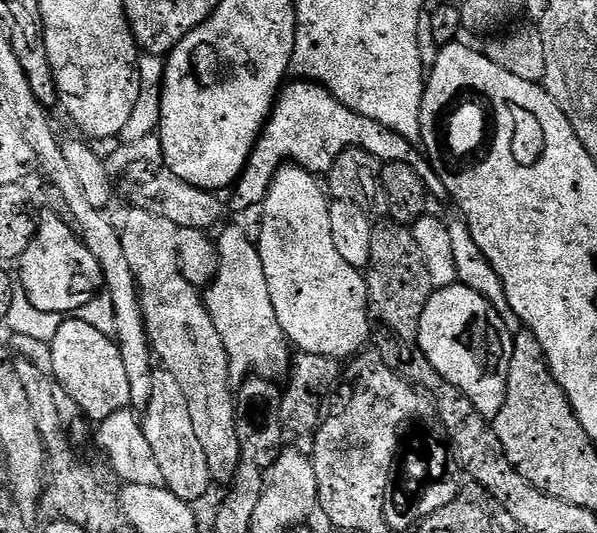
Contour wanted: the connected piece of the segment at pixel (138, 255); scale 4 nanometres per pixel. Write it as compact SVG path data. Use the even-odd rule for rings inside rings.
M132 206L125 212L124 219L119 219L118 229L122 249L126 251L126 260L130 264L130 272L134 272L136 284L140 287L144 327L155 361L168 370L174 380L178 380L178 388L182 388L182 396L186 396L186 408L190 408L190 424L194 424L198 444L202 444L202 452L206 452L206 464L212 473L213 483L231 483L236 477L236 469L240 463L240 445L236 431L234 390L233 387L228 387L228 353L222 344L222 336L218 336L218 328L214 328L214 320L210 320L210 312L204 307L201 291L194 284L190 284L186 276L182 276L176 239L178 228L163 216L146 212L141 206Z

